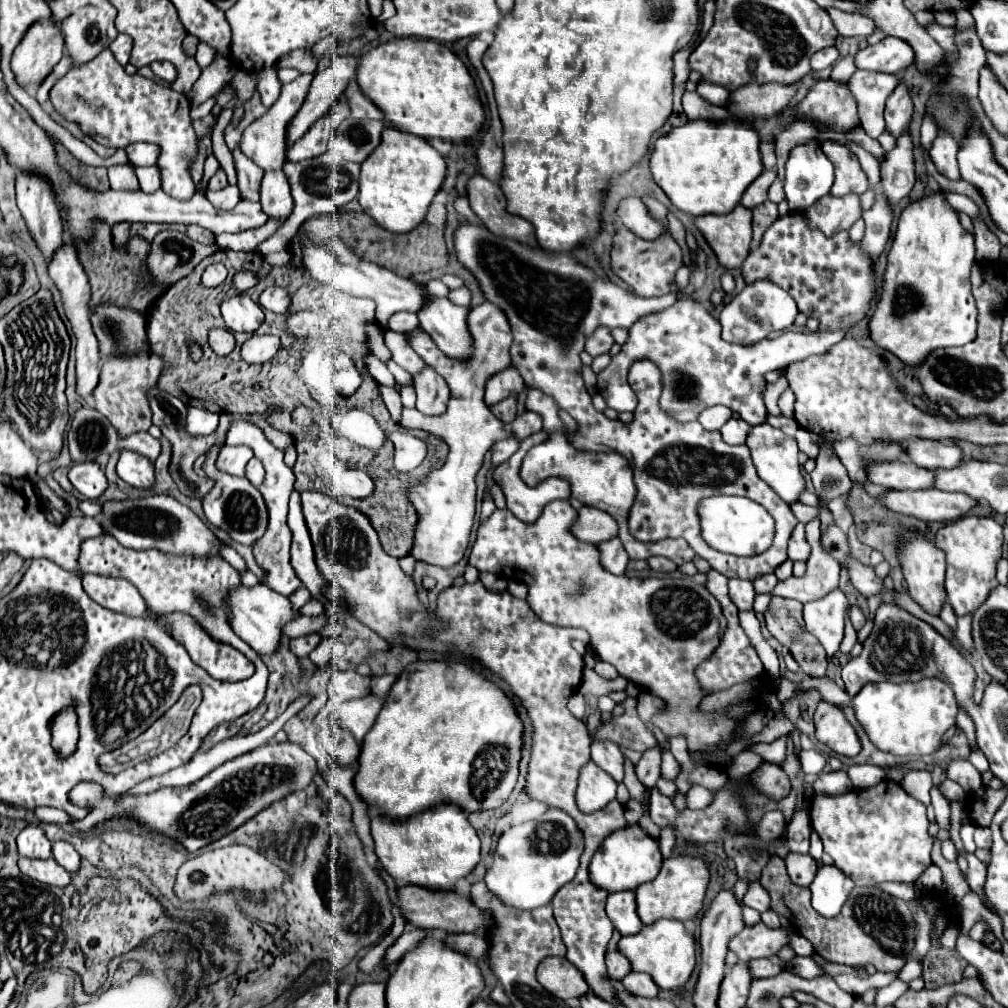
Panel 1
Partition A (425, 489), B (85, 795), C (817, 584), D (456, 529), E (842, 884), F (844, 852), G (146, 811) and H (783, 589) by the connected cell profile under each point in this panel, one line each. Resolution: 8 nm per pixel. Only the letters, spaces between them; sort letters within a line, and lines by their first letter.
A D
B G
C H
E
F

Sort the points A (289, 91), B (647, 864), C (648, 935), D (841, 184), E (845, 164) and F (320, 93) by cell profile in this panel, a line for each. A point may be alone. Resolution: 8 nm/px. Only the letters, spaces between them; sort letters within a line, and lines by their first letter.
A
B
C
D E
F

